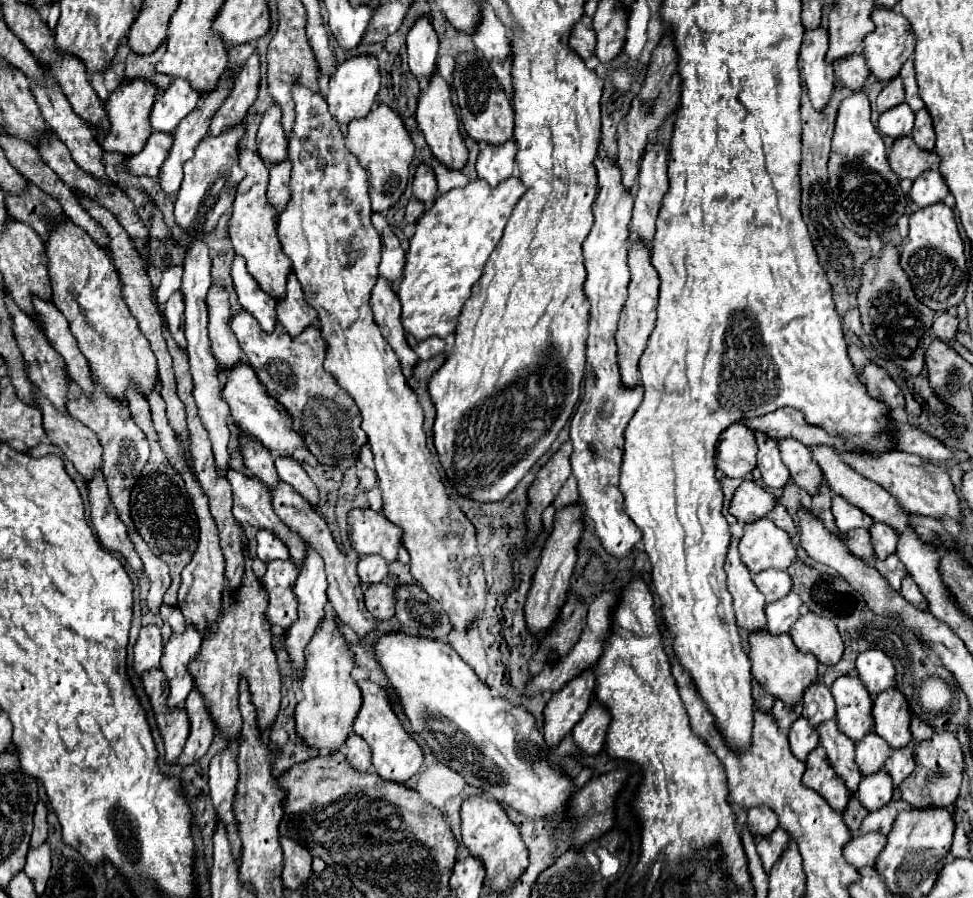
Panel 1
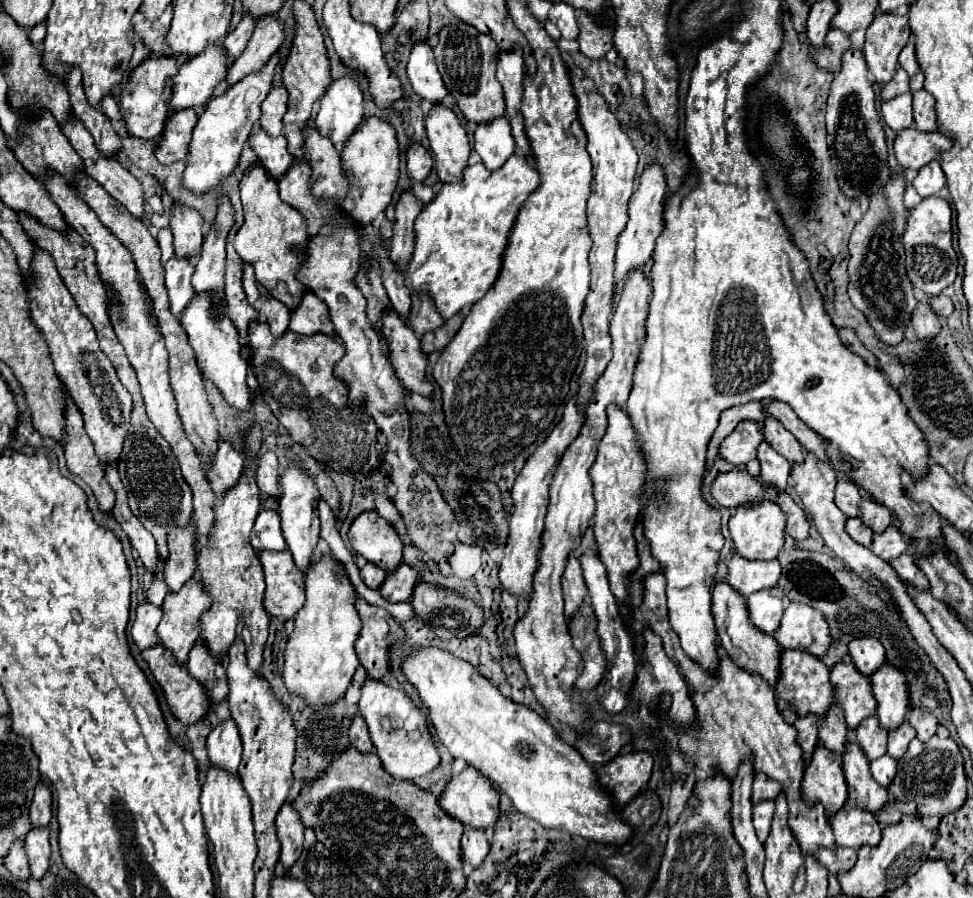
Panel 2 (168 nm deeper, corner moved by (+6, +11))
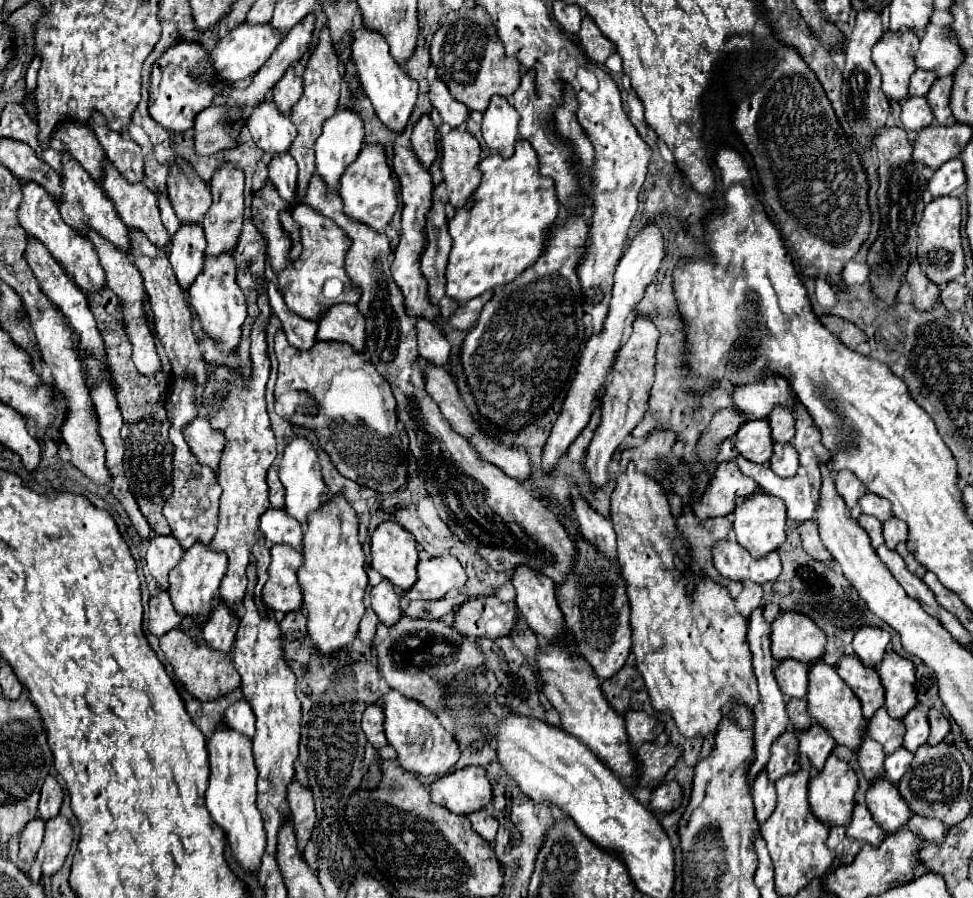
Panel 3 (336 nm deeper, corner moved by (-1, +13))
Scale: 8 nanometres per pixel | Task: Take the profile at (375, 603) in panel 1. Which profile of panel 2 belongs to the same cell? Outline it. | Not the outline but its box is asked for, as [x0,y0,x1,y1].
[379,563,421,603]

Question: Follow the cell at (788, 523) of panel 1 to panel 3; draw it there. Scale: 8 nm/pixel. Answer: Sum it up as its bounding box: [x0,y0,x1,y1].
[798,519,832,561]

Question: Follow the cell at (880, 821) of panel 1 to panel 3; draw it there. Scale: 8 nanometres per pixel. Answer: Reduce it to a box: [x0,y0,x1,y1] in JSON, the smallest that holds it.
[906,815,946,841]

